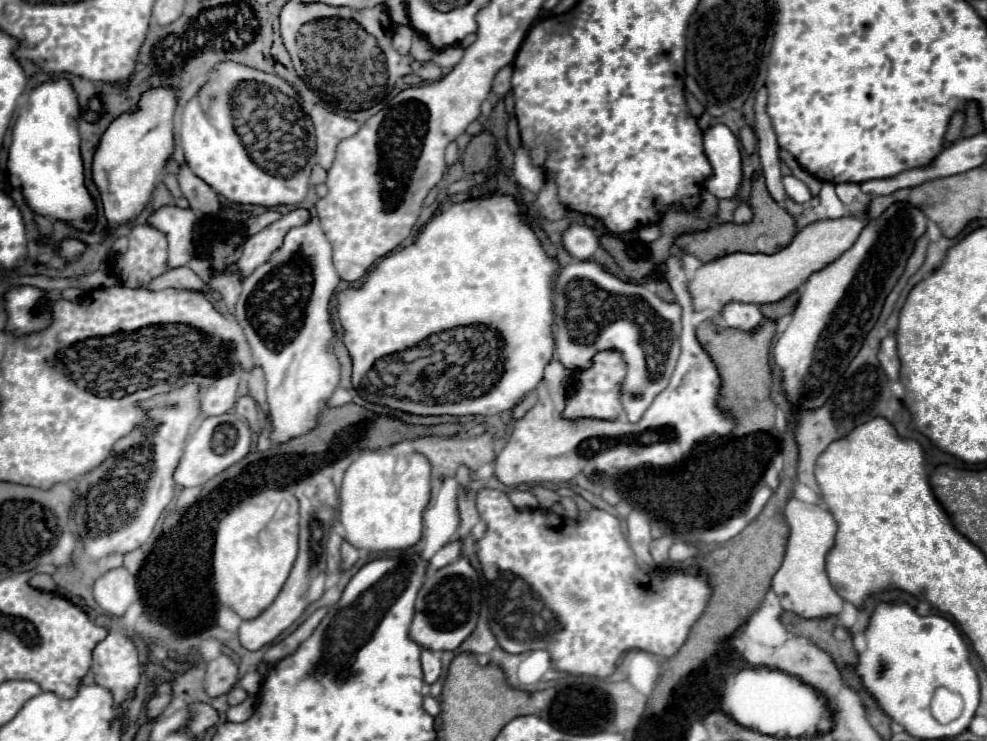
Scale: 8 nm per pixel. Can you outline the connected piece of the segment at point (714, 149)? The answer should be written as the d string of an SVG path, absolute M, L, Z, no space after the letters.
M716 124L704 132L704 152L706 152L706 158L710 160L712 176L706 176L702 186L716 198L734 198L742 180L742 170L740 170L742 160L740 160L736 136L724 124Z

